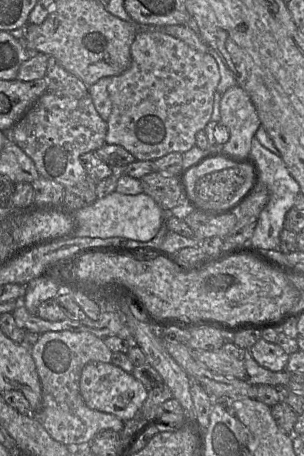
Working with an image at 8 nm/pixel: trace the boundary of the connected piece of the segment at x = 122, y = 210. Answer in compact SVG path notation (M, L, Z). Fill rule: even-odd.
M117 191L104 198L97 199L93 204L83 207L72 214L75 222L73 233L68 237L90 237L90 238L112 238L119 237L134 241L147 242L152 240L165 223L166 214L176 214L178 212L165 212L146 193L137 195L125 195Z

